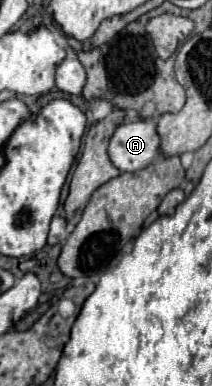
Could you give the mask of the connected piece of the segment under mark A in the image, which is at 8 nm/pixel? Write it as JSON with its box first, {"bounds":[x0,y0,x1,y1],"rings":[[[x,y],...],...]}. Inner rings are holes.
{"bounds":[110,119,160,171],"rings":[[[154,119],[128,121],[110,139],[110,161],[120,171],[140,171],[160,155],[160,137]]]}

